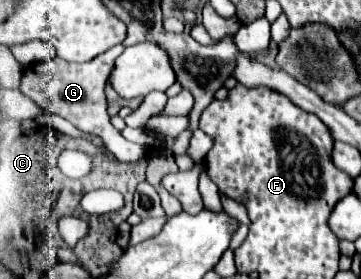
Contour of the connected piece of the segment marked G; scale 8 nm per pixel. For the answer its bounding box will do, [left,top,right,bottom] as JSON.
[19,44,145,162]

